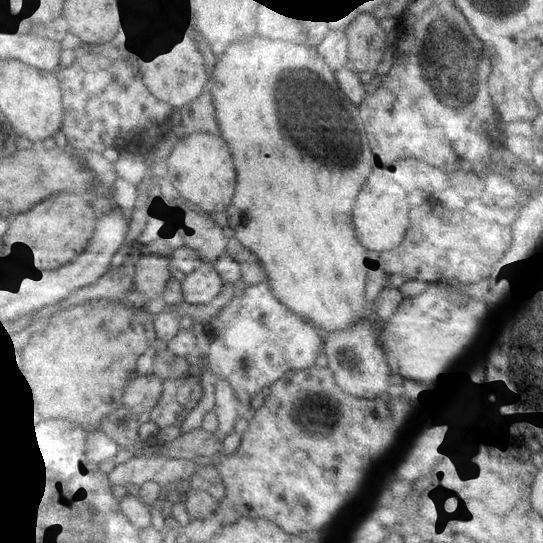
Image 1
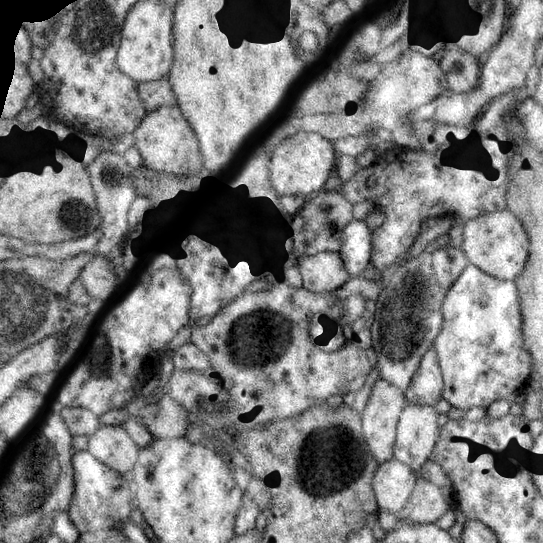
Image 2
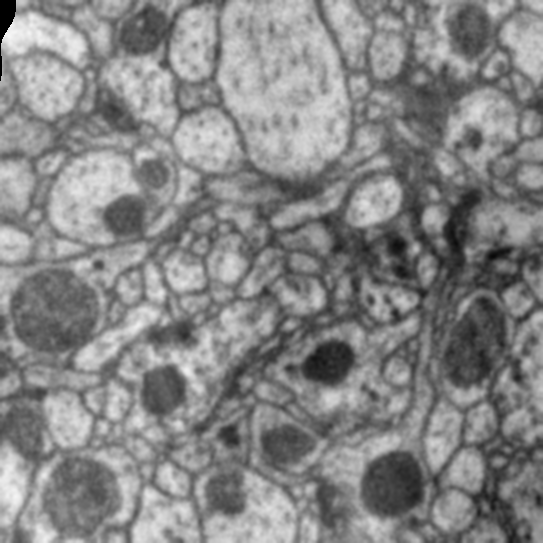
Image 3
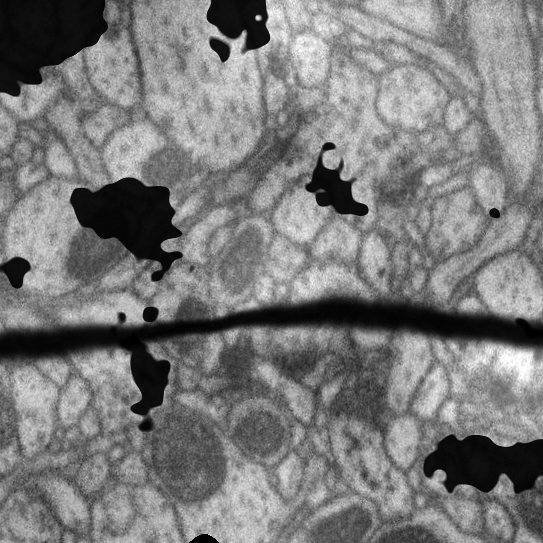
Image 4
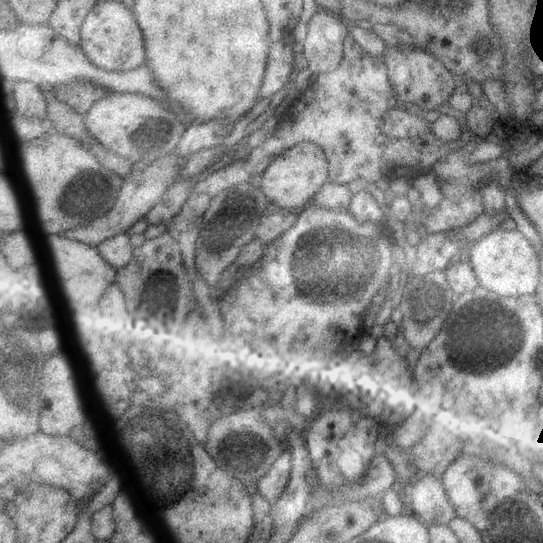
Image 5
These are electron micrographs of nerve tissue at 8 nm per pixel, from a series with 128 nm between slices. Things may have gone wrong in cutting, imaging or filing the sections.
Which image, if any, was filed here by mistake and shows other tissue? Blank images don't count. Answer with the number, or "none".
none

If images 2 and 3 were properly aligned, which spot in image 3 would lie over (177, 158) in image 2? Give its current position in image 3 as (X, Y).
(214, 156)

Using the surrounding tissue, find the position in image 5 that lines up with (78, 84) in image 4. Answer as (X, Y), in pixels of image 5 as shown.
(64, 53)

